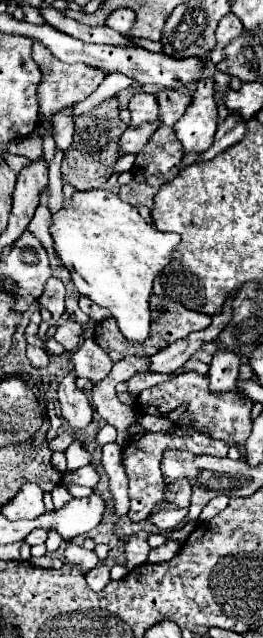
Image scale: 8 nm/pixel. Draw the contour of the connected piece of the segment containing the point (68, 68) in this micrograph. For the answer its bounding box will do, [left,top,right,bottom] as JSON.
[33,42,107,118]

